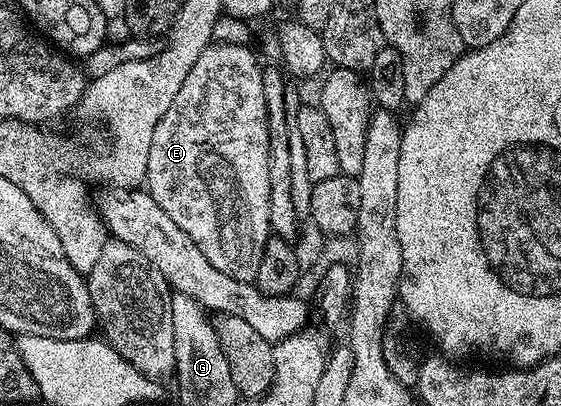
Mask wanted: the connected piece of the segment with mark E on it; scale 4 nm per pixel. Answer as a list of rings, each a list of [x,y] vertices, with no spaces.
[[[213,42],[194,61],[190,77],[182,81],[174,105],[154,129],[146,190],[162,205],[170,221],[206,253],[206,261],[238,281],[253,282],[259,275],[262,255],[273,234],[270,217],[270,133],[264,71],[251,46]]]

